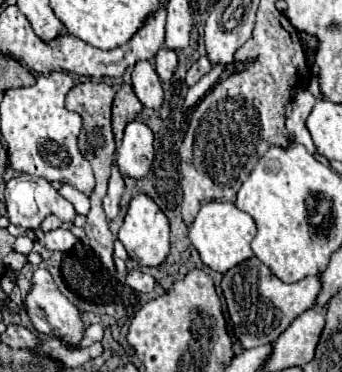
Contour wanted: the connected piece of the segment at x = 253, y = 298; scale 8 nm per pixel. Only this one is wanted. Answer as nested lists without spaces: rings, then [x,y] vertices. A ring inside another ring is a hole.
[[[256,257],[238,263],[230,271],[224,273],[222,293],[228,305],[228,315],[234,327],[234,337],[244,349],[252,349],[258,345],[266,345],[278,339],[278,335],[306,309],[314,305],[314,299],[320,291],[318,277],[306,277],[298,283],[282,283],[278,277],[270,273],[266,265],[262,265]]]

